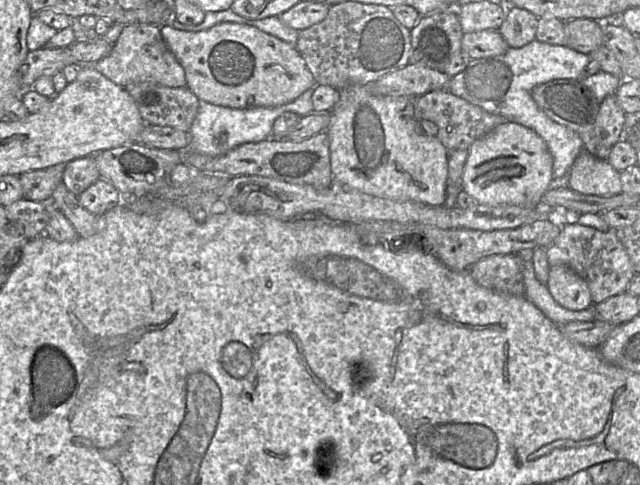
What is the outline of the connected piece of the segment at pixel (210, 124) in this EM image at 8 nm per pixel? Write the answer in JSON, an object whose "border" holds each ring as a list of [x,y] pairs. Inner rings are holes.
{"border":[[[317,83],[292,102],[276,107],[234,109],[200,100],[197,116],[189,131],[191,142],[188,149],[202,155],[216,157],[244,143],[256,143],[269,139],[272,137],[275,120],[283,113],[294,112],[304,117],[313,112],[312,94],[316,85]]]}

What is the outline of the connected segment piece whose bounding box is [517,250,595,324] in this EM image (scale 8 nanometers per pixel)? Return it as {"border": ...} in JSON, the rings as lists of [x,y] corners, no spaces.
{"border":[[[531,250],[518,252],[522,258],[522,275],[525,297],[555,324],[572,321],[592,321],[595,319],[594,304],[583,310],[569,310],[557,303],[546,285],[540,283],[534,273]]]}

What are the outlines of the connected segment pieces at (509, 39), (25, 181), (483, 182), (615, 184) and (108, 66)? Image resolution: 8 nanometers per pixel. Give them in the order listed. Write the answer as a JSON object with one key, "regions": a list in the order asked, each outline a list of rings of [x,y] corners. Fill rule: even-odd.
{"regions":[[[[508,5],[498,32],[509,48],[520,48],[535,39],[537,20],[538,17],[526,9]]],[[[51,166],[19,175],[24,199],[37,202],[49,199],[62,182],[62,167]]],[[[507,122],[476,140],[468,149],[461,187],[476,203],[534,208],[553,186],[553,158],[544,140],[532,129]]],[[[582,151],[567,174],[567,187],[585,195],[611,197],[622,193],[620,173],[606,160]]],[[[153,24],[125,25],[111,52],[93,67],[124,88],[142,82],[155,82],[173,88],[187,87],[183,66],[168,48],[160,27]]]]}

